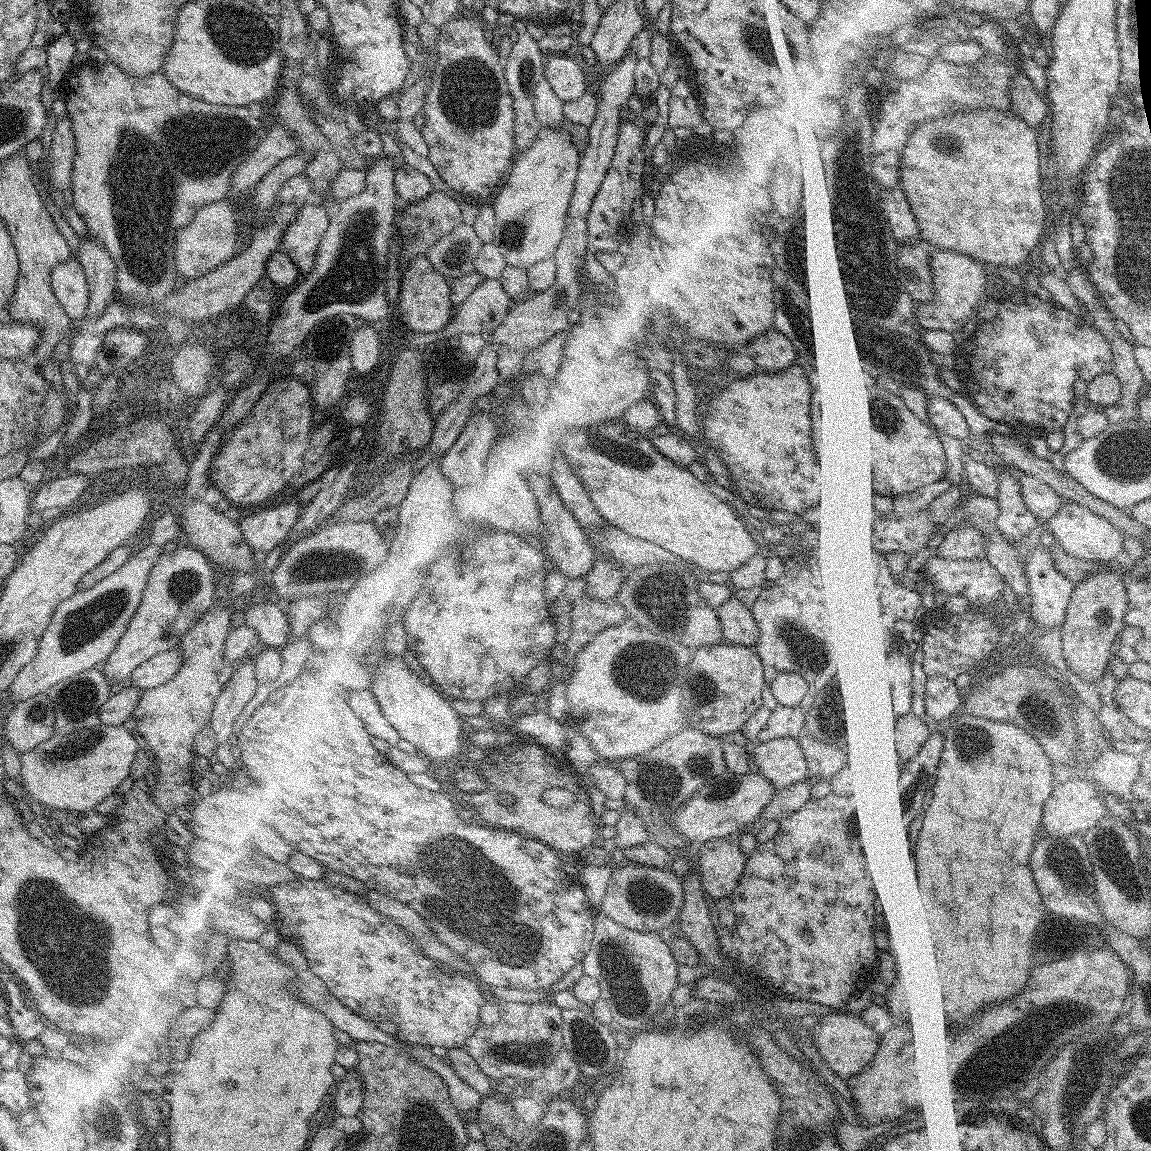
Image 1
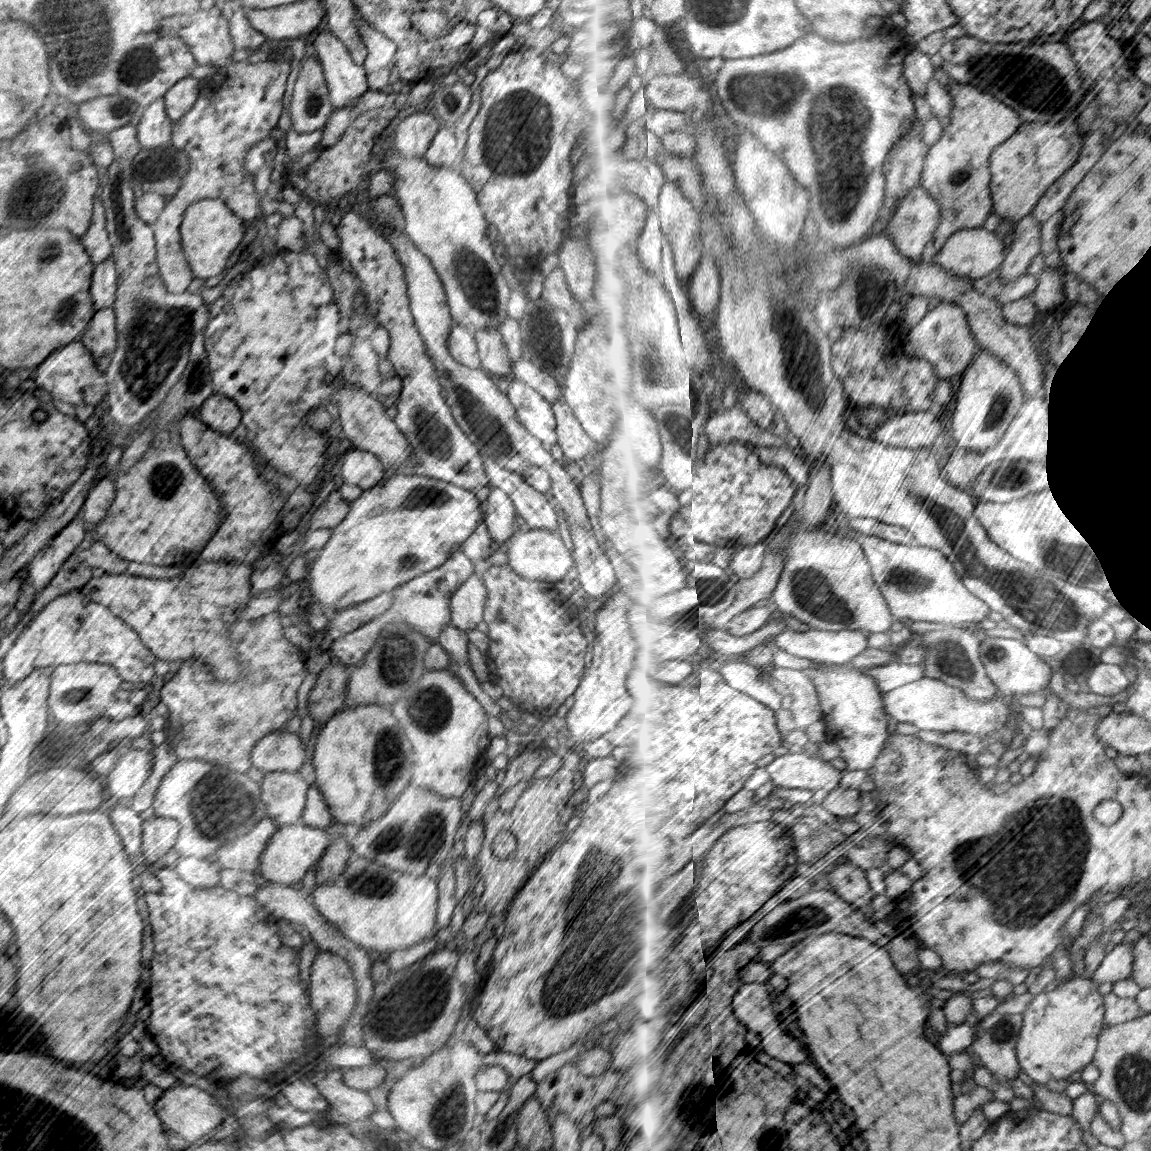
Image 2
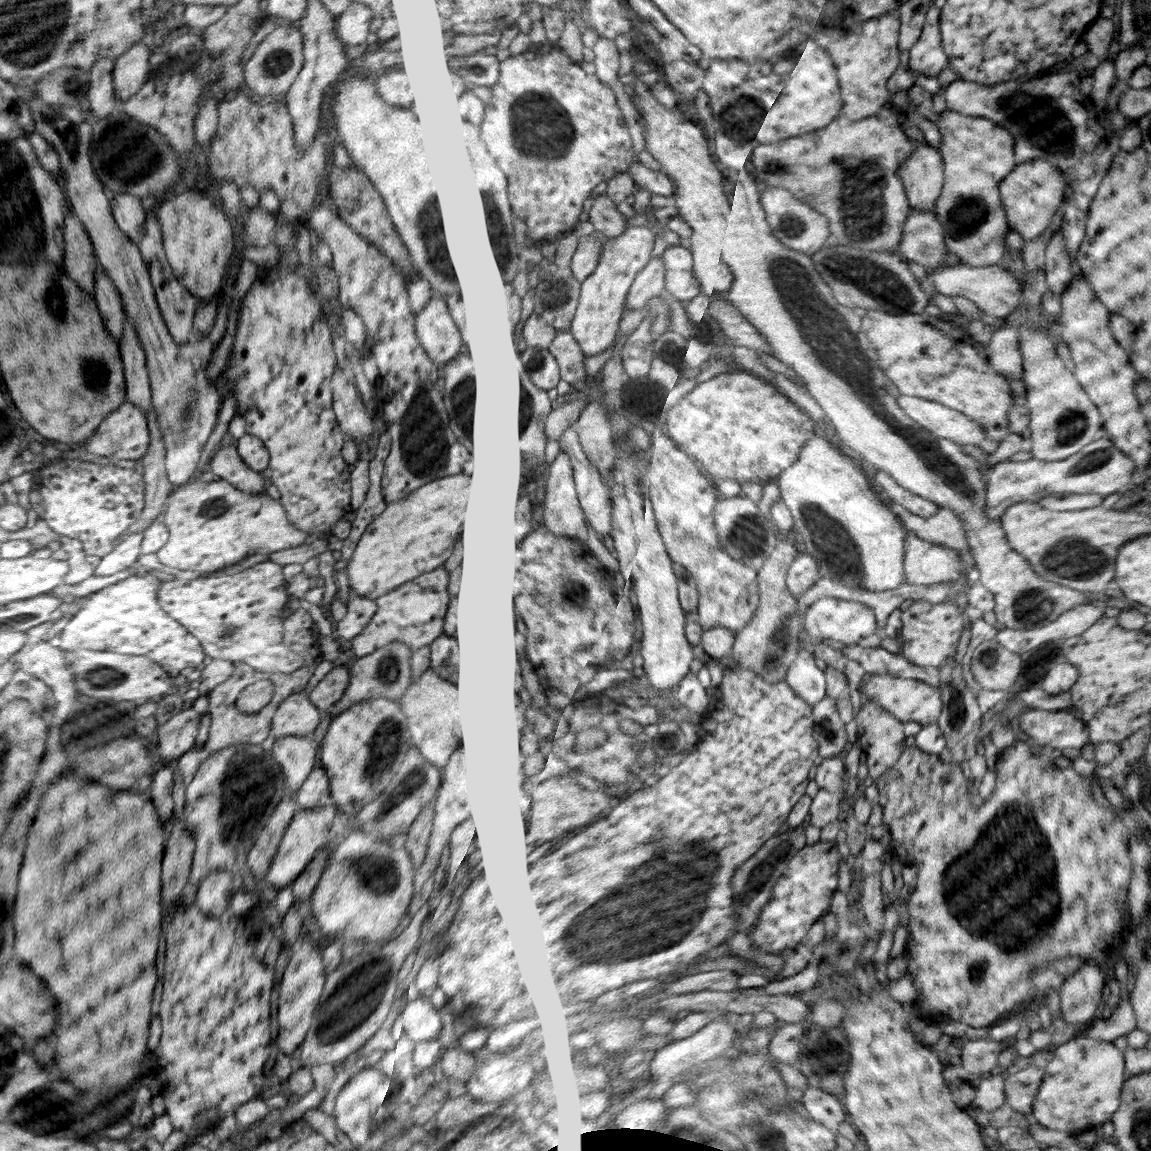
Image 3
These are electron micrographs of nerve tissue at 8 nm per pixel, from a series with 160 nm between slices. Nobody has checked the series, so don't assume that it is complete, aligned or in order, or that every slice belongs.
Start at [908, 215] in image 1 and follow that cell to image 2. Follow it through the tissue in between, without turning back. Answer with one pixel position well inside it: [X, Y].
[104, 278]

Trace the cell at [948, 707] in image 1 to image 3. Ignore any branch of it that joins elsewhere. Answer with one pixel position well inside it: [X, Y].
[177, 737]

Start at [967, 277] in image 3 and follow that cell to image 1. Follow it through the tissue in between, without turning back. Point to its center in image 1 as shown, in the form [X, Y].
[11, 341]

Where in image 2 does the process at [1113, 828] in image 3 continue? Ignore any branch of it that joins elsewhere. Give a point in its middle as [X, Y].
[1010, 869]

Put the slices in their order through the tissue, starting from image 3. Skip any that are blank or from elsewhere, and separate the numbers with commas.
3, 2, 1

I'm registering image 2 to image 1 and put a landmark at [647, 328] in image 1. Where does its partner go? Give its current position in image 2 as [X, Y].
[338, 389]

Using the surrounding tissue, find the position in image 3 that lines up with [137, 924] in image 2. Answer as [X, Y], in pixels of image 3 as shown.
[152, 980]

